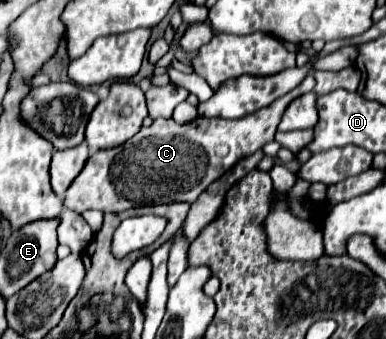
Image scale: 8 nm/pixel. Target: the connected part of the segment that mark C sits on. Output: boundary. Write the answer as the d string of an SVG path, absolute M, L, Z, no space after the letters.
M306 76L300 86L296 86L294 90L290 90L288 94L284 94L282 98L278 98L276 102L272 102L266 108L260 108L244 118L238 120L220 120L220 118L196 118L192 122L186 124L176 124L174 120L166 120L166 118L156 118L152 122L152 126L142 128L136 136L132 136L128 142L110 148L110 150L100 150L94 152L84 170L74 178L72 186L66 192L64 198L64 206L68 210L74 210L78 214L86 212L86 210L100 210L100 212L122 212L128 208L136 208L136 206L150 206L150 204L168 204L168 202L196 202L196 198L206 190L206 186L210 186L216 178L220 178L220 174L226 174L228 170L232 170L232 166L236 166L236 162L240 162L240 158L246 158L248 154L260 150L264 144L274 140L276 128L280 124L282 112L286 110L286 106L302 96L304 92L310 92L314 88L314 76Z

